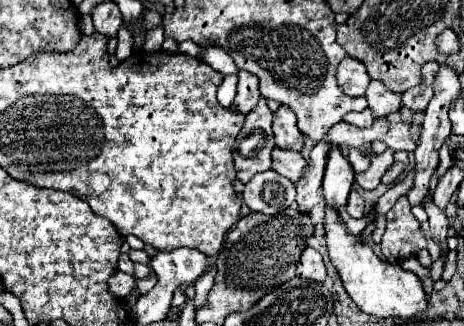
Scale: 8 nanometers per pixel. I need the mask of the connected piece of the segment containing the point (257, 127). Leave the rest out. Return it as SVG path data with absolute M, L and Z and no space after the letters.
M261 97L259 105L247 115L233 145L233 163L241 183L247 183L253 175L271 169L271 151L275 147L271 121L273 113Z

